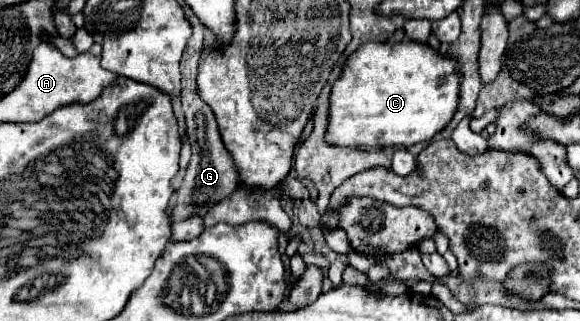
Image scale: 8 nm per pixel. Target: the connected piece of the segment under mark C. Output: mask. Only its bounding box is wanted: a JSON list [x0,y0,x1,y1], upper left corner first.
[326,39,458,149]

